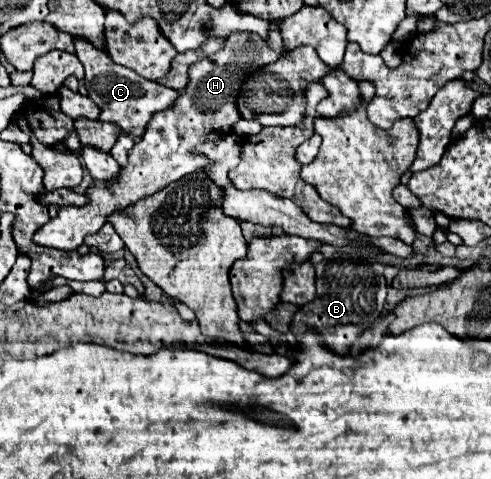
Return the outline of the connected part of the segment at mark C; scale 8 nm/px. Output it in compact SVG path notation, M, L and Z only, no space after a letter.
M74 38L74 48L76 48L78 60L86 68L86 82L84 84L88 88L88 98L92 98L100 108L100 120L118 124L126 134L142 136L152 114L160 112L164 108L170 108L174 104L174 100L178 98L176 90L166 88L158 82L144 80L136 72L116 64L114 60L110 60L110 56L104 50L94 48L94 44L90 44L90 40Z

